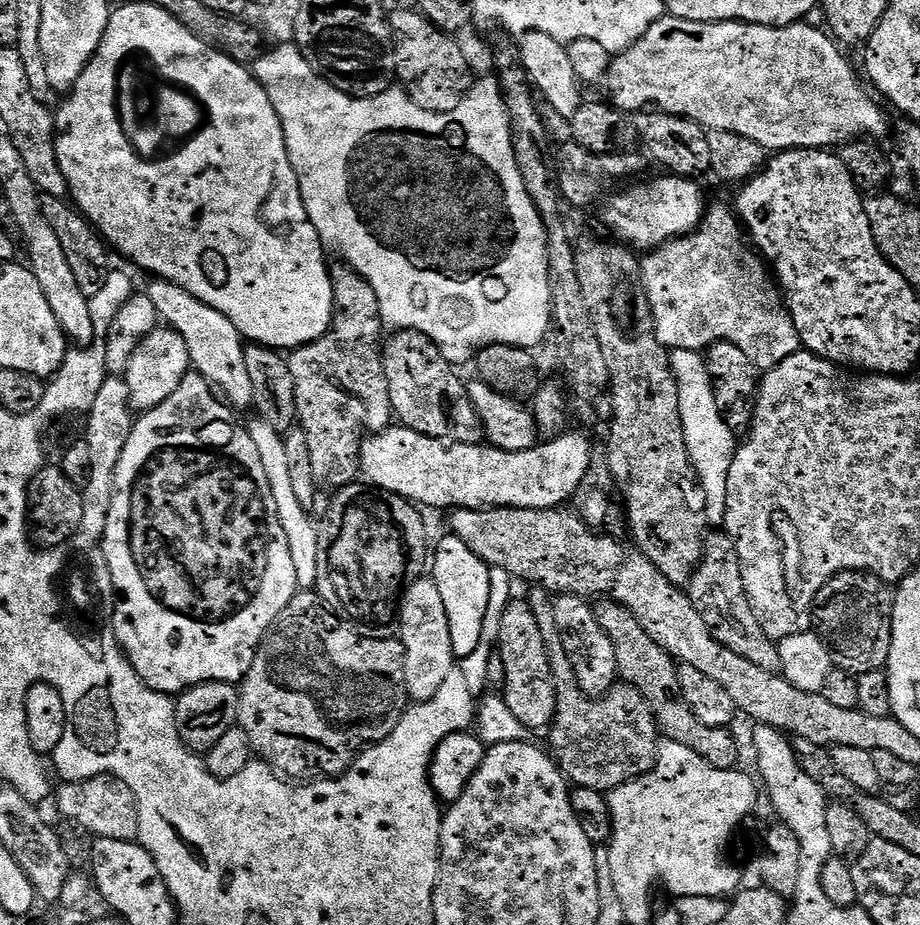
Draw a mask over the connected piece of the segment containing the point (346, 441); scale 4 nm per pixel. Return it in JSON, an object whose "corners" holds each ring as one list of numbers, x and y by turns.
{"corners":[[343,262,333,263,330,275,334,306,332,325,328,327,328,333,312,344,303,344,300,348,291,349,286,359,290,366,290,378,294,378,298,427,305,432,306,441,309,442,314,478,321,489,341,490,352,484,360,472,360,432,375,434,384,431,393,423,394,413,390,402,390,386,384,373,378,294,374,294,374,286,370,286,370,282,363,280,354,269]]}

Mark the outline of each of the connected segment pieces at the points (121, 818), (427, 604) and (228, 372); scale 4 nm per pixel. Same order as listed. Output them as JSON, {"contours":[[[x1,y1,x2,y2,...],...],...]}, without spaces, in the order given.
{"contours":[[[98,775,83,781,63,783,56,798,58,808,70,820,79,824,93,836,112,841,133,843,139,839,137,800,133,791,113,776]],[[421,578,409,584,398,601,398,639,404,647,406,690,413,701,432,700,446,682,446,674,457,663,450,642,450,621,438,586,432,578]],[[155,278,147,282,149,284,146,293,156,307,159,319,180,334,186,342,191,367,199,372,233,409,239,410,244,407,247,409,252,402,252,391,250,374,246,371,244,358,246,341,234,326,234,322,218,314,218,310,206,306,206,302,194,298,192,294,170,282]]]}

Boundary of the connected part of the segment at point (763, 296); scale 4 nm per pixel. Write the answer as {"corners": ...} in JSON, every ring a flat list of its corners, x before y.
{"corners":[[711,205,694,231,679,240,668,240,645,256,640,260,640,277,654,318,654,334,664,348,703,353,725,340,738,346,757,370,778,366,801,351,800,335,773,273,746,239,745,229,729,205]]}

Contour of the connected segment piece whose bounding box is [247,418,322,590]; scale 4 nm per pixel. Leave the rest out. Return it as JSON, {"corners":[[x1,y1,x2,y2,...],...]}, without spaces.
{"corners":[[253,419,253,424,247,425,250,438,258,450,258,458,262,458,262,470,266,470,266,478,270,486,272,501,276,507,276,517,286,534,286,542,290,544,290,558,294,561,294,574,297,585,304,590,315,589,316,581,322,575,322,555,318,548,317,521,311,520,309,511,302,508,294,495,290,483,289,465,286,459,286,446,281,433,276,432,265,420]]}

